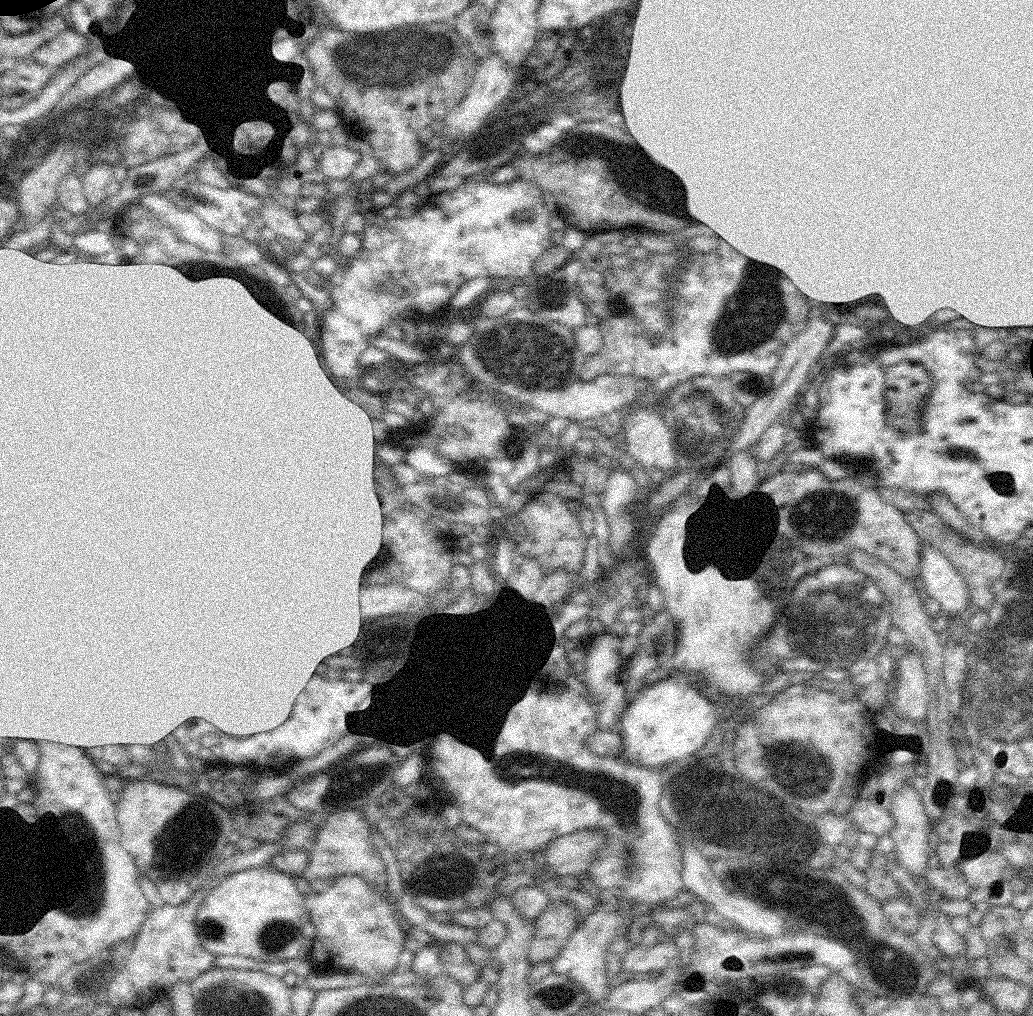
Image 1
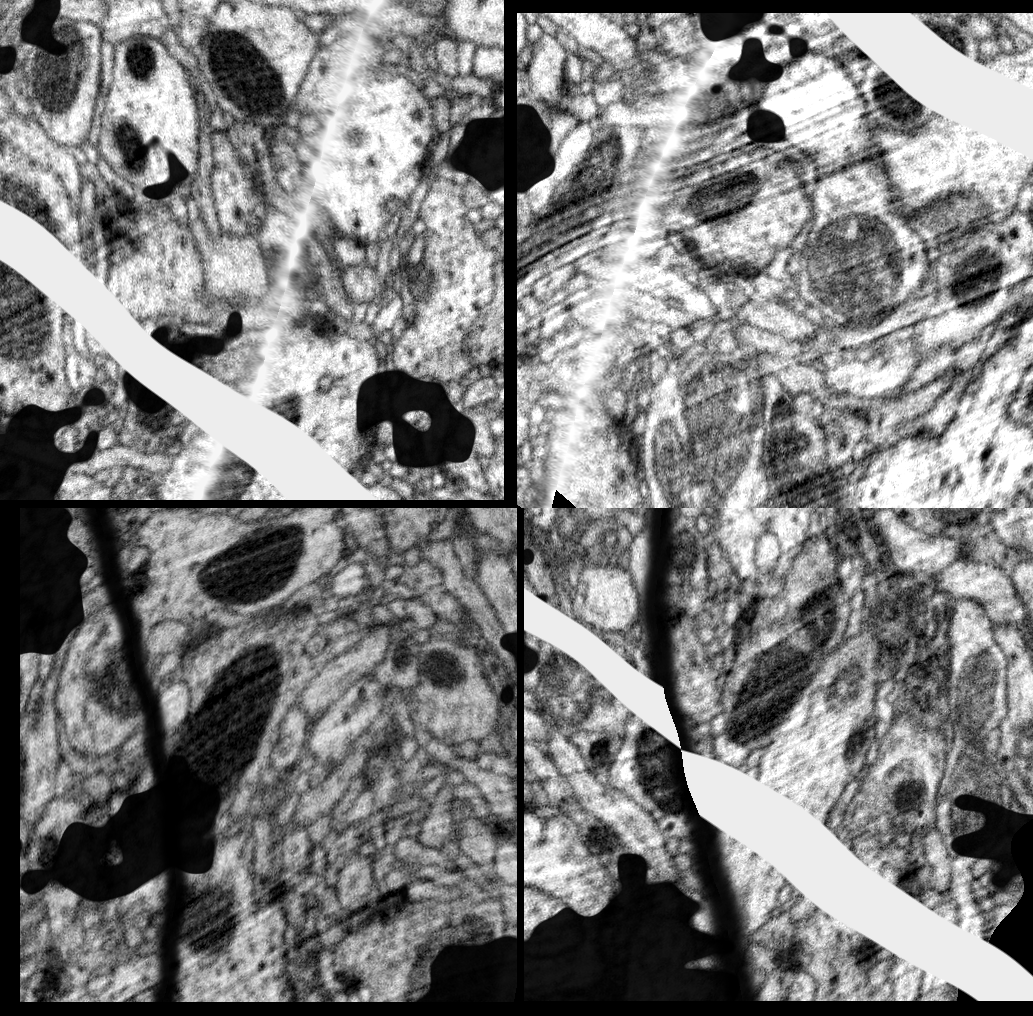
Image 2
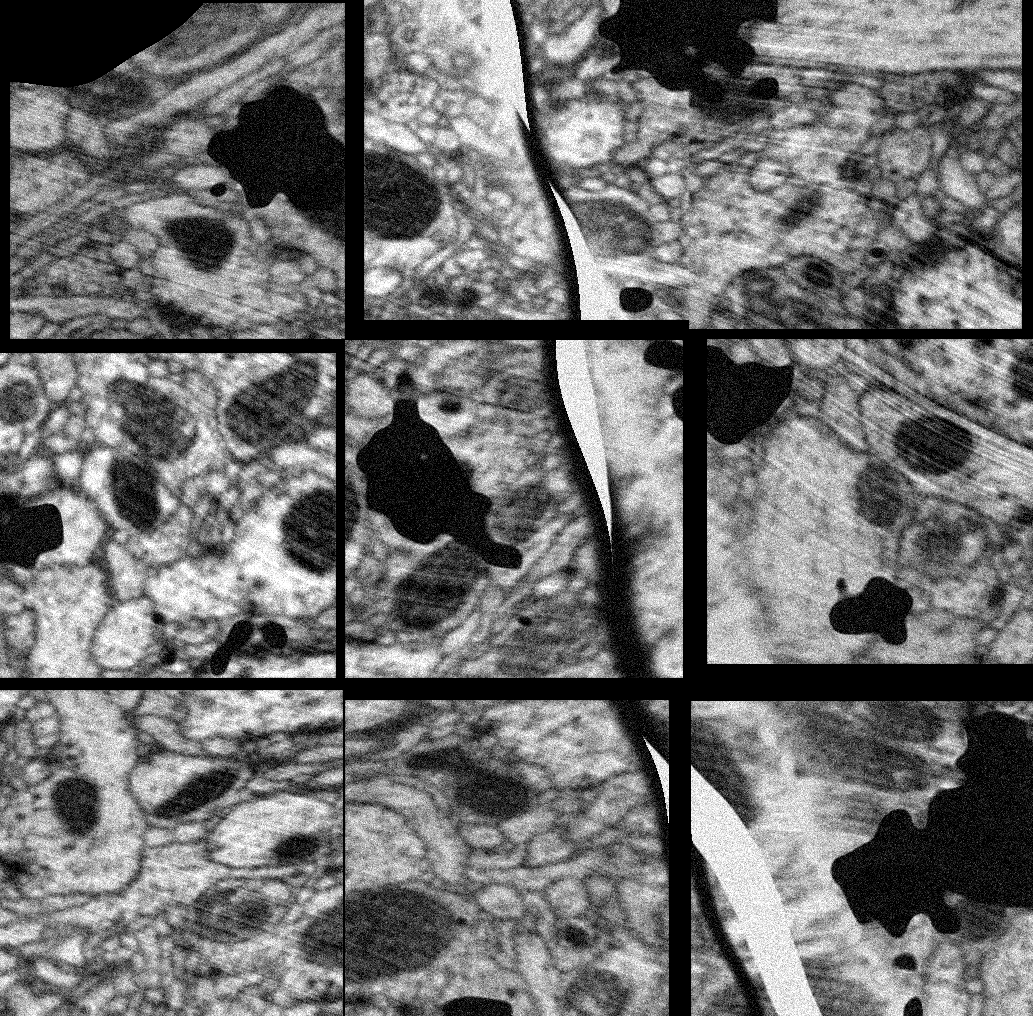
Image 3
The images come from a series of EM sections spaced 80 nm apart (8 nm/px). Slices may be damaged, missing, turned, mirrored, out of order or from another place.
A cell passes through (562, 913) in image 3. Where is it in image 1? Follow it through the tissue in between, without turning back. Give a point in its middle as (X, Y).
(554, 926)

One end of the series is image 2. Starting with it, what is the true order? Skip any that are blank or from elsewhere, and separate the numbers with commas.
2, 1, 3

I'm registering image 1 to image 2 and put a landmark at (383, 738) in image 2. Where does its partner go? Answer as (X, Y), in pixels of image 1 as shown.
(217, 174)

